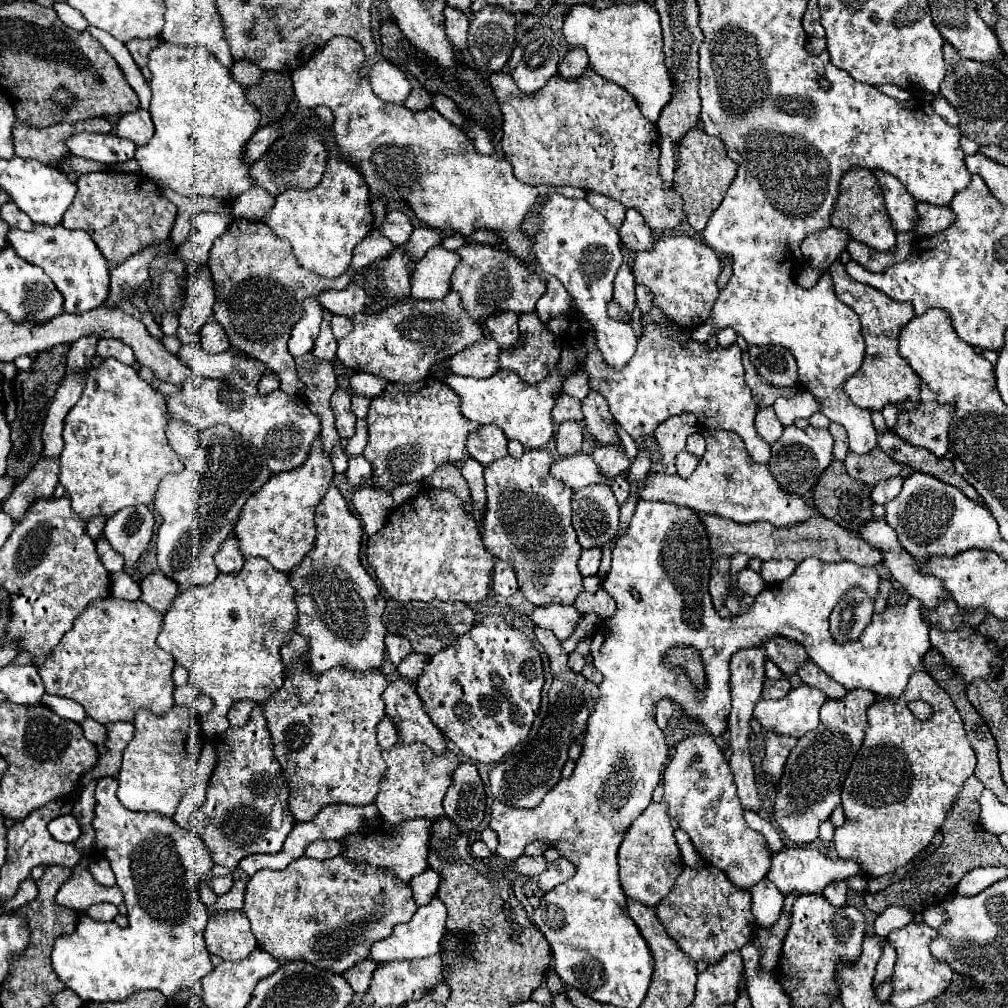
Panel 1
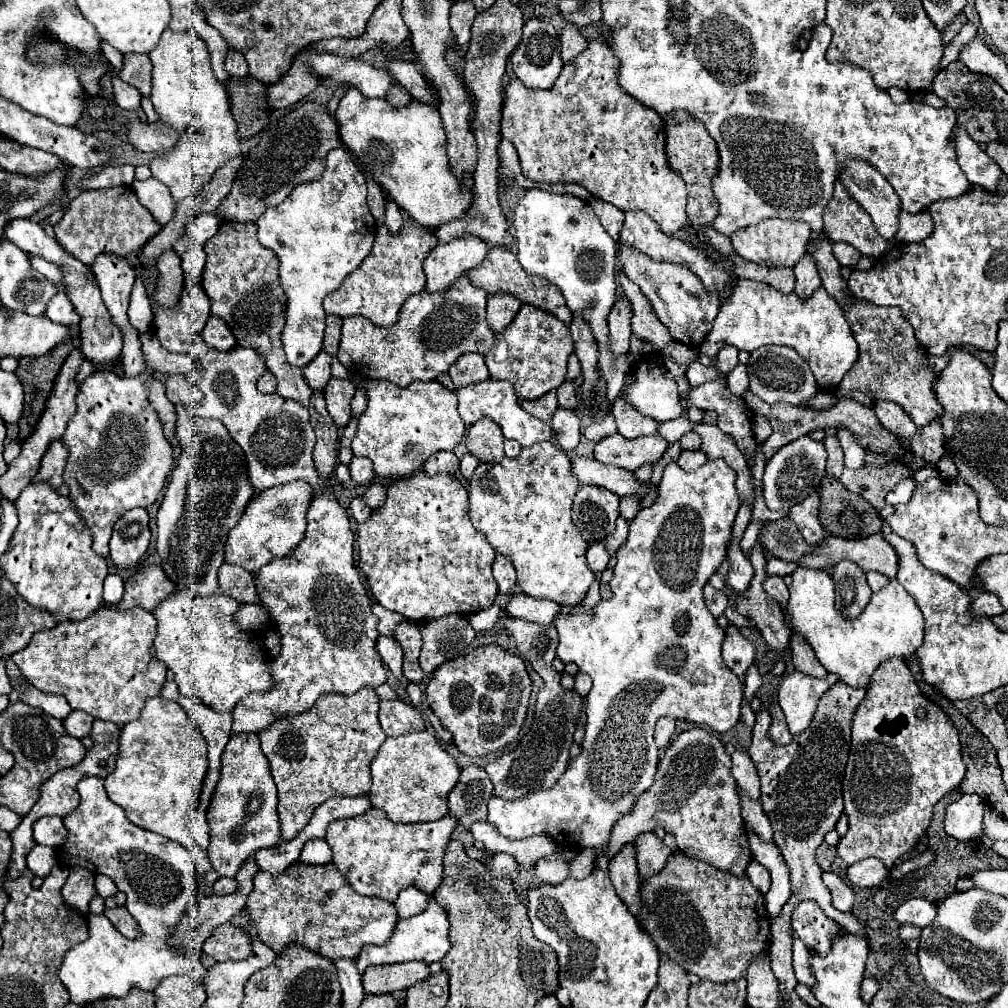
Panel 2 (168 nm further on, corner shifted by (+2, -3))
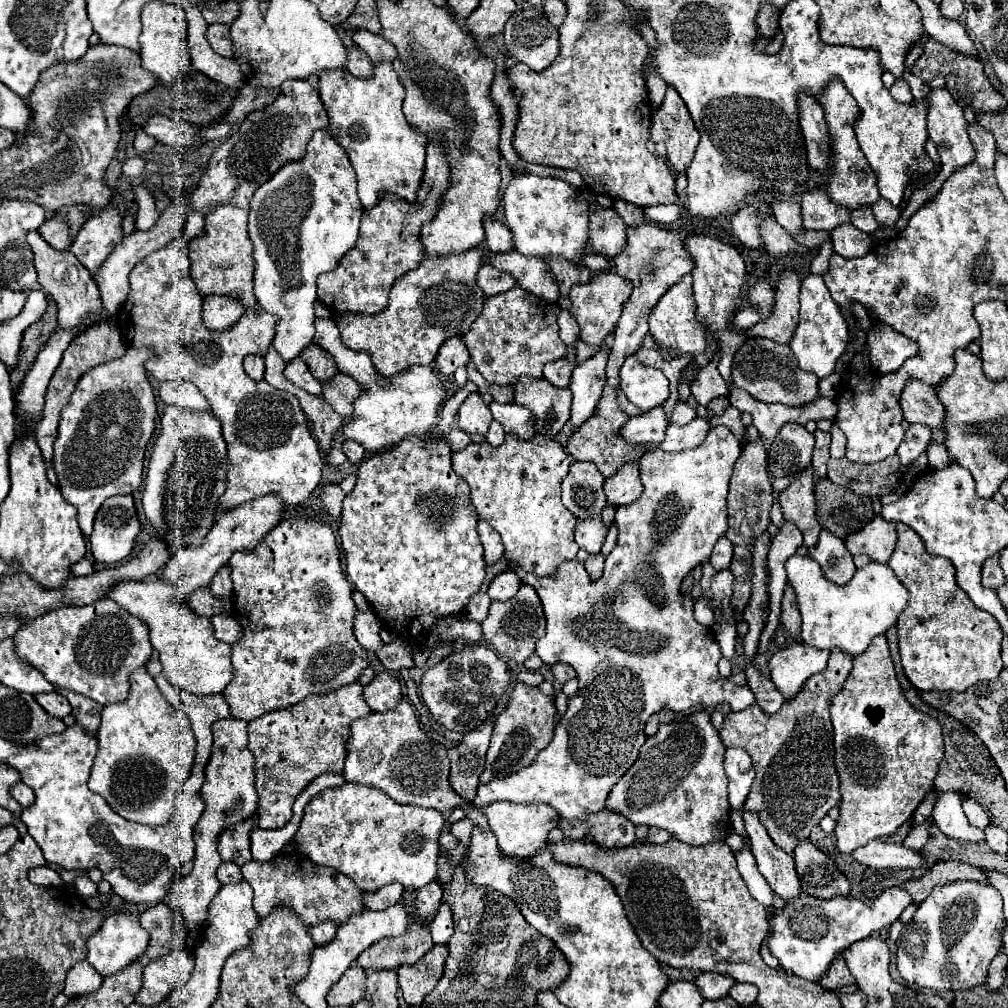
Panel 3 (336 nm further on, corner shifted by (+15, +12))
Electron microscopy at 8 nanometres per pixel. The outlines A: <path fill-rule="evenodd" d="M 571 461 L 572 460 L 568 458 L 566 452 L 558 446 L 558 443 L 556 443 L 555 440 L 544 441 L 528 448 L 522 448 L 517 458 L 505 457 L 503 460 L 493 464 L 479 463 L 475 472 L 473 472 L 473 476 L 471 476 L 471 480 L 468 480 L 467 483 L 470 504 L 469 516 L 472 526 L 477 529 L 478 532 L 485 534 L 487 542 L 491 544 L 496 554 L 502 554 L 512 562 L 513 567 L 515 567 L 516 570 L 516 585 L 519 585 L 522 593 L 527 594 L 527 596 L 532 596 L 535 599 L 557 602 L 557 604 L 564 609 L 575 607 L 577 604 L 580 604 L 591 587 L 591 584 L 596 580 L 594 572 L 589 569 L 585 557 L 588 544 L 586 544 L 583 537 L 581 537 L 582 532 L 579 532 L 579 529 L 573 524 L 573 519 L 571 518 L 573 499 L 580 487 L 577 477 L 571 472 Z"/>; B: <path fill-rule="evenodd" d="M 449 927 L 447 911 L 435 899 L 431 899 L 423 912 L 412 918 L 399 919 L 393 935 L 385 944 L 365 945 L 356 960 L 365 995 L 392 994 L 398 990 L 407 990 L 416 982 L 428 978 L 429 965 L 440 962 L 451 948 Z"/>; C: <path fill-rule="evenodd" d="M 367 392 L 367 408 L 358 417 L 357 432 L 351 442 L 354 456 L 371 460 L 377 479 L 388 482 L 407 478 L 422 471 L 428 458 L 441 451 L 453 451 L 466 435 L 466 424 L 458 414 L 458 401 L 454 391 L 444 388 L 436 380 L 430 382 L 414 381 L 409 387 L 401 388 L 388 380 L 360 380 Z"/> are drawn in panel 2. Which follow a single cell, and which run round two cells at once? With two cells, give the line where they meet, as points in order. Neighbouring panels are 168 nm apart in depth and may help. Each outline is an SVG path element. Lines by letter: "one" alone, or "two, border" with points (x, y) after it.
A: one
B: two, border (428, 965), (423, 960), (371, 964), (362, 975)
C: one

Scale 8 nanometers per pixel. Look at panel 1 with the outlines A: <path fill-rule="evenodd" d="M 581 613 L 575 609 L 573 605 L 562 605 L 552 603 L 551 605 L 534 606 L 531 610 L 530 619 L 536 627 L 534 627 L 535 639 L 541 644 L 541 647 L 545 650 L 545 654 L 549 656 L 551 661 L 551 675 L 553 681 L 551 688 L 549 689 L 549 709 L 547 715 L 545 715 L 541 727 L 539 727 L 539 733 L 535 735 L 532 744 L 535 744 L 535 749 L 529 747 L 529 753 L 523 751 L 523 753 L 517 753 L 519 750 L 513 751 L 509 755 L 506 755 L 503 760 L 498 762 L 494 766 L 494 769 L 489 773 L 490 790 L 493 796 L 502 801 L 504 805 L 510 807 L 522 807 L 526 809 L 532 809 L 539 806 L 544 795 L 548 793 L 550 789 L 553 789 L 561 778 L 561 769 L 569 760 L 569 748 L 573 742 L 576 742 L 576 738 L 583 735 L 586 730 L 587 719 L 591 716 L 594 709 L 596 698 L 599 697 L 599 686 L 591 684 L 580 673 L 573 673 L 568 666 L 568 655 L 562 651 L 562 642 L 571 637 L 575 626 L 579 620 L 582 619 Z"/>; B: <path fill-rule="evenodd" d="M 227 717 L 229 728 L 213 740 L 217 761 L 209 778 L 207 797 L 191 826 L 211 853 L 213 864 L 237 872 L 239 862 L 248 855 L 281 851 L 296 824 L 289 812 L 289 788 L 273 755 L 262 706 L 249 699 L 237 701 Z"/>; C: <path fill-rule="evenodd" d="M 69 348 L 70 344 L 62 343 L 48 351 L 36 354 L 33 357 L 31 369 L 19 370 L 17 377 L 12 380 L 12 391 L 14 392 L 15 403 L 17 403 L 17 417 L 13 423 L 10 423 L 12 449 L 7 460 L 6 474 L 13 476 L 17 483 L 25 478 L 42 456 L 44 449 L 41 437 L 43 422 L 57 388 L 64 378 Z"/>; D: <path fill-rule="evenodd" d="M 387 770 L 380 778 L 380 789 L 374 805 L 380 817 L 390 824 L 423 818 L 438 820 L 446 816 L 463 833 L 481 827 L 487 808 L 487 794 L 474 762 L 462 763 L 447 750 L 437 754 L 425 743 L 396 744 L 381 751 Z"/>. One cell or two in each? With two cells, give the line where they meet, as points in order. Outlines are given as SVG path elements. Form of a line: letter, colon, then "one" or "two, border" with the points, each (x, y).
A: two, border (536, 626), (547, 628), (561, 642)
B: two, border (256, 704), (246, 724), (237, 727), (230, 726)
C: one
D: two, border (461, 762), (452, 772), (451, 782), (441, 801), (446, 815)

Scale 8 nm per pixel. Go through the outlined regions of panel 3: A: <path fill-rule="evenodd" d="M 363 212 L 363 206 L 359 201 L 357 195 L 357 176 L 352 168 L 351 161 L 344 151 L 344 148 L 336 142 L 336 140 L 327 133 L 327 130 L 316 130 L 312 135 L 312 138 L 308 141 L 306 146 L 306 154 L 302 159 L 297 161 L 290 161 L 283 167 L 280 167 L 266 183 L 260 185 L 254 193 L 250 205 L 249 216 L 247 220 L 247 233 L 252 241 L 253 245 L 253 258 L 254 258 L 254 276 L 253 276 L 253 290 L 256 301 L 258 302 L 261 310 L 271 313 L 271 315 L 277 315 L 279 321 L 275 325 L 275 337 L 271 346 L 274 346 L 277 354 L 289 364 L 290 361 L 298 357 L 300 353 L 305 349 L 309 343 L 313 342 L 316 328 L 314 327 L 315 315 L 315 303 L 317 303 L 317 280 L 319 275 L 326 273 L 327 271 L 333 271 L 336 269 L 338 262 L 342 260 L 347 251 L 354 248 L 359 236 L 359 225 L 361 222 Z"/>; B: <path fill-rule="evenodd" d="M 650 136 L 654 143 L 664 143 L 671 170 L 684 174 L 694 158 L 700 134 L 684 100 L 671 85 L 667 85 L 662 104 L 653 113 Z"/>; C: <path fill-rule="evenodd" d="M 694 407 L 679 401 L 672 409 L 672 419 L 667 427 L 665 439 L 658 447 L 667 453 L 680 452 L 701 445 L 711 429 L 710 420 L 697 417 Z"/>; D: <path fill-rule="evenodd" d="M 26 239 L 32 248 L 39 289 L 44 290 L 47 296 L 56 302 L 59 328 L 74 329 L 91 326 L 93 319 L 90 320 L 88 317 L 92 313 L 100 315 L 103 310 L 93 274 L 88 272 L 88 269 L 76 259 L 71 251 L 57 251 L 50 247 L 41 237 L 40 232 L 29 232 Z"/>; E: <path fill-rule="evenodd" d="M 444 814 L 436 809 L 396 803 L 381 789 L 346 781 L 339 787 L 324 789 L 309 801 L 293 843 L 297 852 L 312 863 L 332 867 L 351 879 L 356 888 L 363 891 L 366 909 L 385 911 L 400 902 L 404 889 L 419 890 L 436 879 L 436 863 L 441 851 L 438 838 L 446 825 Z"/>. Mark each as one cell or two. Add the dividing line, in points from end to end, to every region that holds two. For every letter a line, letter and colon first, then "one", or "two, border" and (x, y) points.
A: one
B: one
C: two, border (696, 417), (682, 425), (674, 422), (670, 423)
D: one
E: two, border (405, 888), (399, 882), (390, 882), (376, 890), (363, 893)

